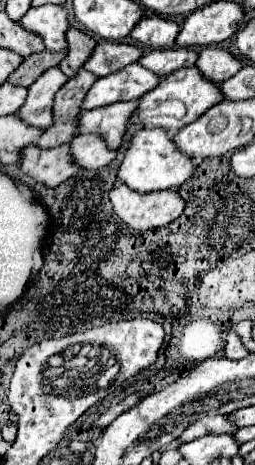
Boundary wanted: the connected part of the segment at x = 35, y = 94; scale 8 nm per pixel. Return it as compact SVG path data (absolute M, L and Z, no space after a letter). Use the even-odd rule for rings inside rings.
M58 67L48 69L34 81L34 85L28 87L28 97L16 115L22 117L26 125L46 129L48 125L52 125L54 95L64 83L66 83L66 75Z

